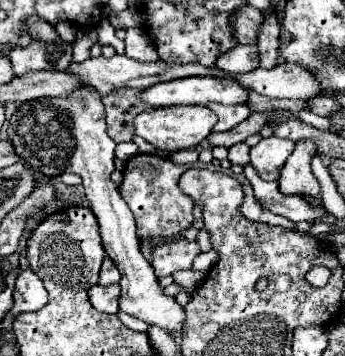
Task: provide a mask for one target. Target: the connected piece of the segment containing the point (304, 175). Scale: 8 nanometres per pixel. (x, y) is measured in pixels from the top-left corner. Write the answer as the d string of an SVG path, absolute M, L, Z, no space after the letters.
M298 141L294 145L292 155L288 157L282 175L280 175L280 191L284 195L318 195L320 183L310 171L310 161L316 155L316 143L314 141Z

